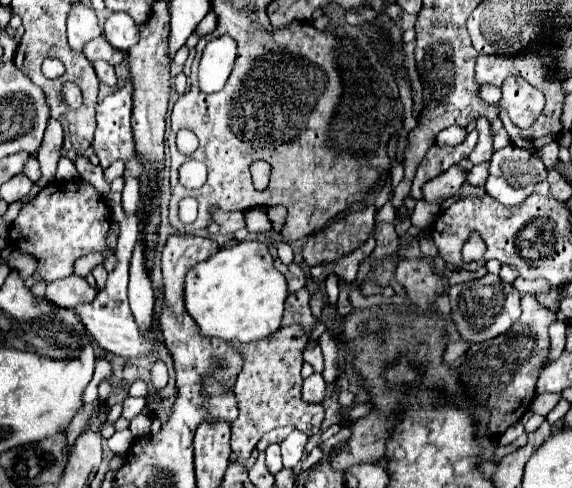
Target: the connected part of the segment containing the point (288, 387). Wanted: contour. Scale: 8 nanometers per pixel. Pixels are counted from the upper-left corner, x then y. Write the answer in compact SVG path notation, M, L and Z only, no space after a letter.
M297 324L279 328L269 340L257 340L243 344L239 340L229 342L241 356L243 368L237 374L235 396L239 406L239 416L231 424L231 450L239 460L247 460L261 440L273 428L281 428L293 424L299 432L313 436L321 432L321 422L325 418L323 406L309 406L301 400L301 364L303 364L303 348L307 344L307 334L297 328Z

